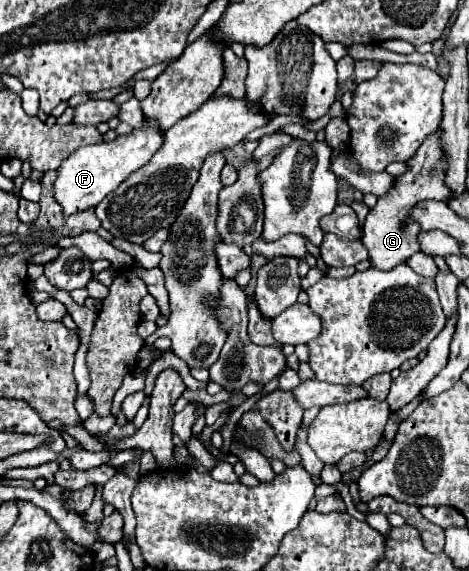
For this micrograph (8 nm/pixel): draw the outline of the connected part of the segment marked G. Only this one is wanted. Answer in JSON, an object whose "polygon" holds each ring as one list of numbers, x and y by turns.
{"polygon":[[438,133,428,137,420,151,416,151,416,155,408,161,410,171,406,175,396,177,394,187,378,197,378,203,370,209,370,213,366,215,364,221,364,237,362,243,370,253,370,263,372,267,378,269,392,269,400,263,404,263,410,255,420,251,420,245,416,241,420,225,412,223,406,215,408,211,418,203,418,201,426,201,426,199,436,199,442,201,450,195,450,189,444,185,444,175,446,175,446,161,444,155,440,151,440,143,438,143]]}

